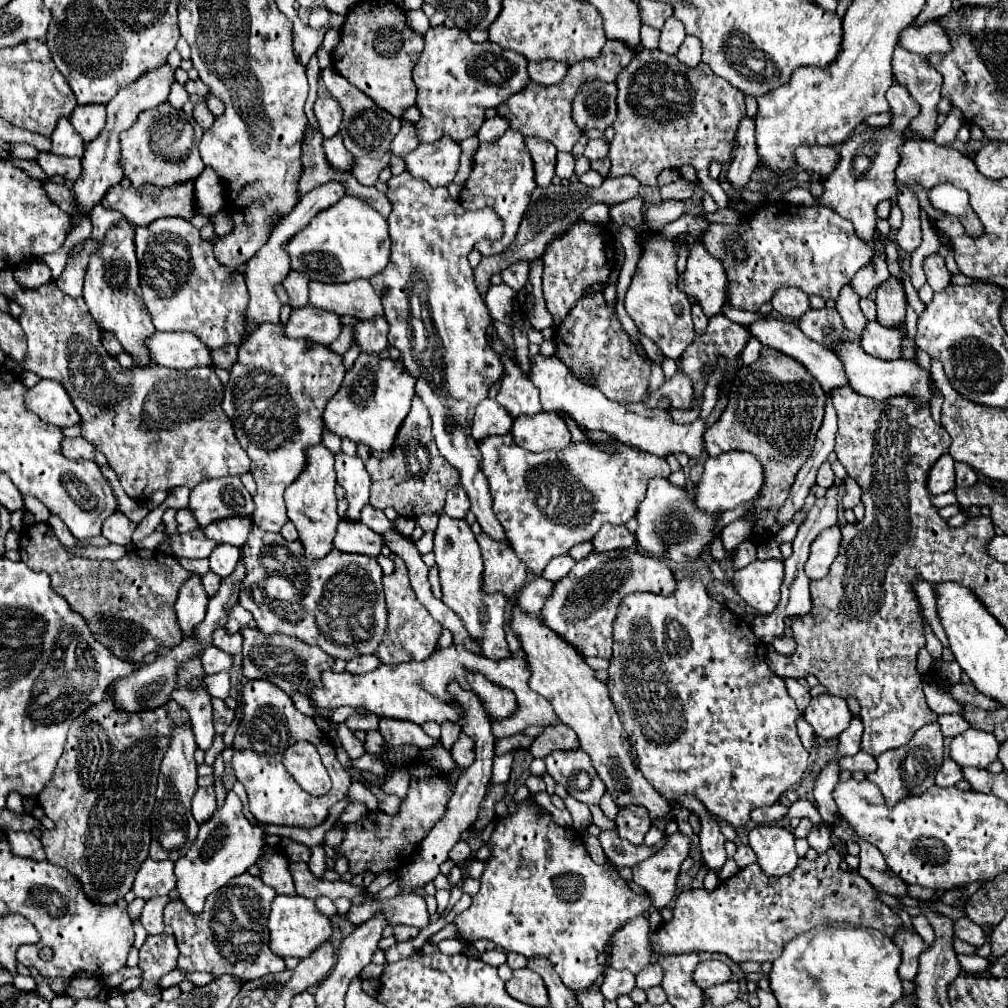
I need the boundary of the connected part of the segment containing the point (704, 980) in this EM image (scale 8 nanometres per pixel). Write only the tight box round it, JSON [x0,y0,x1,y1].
[693,961,731,989]

